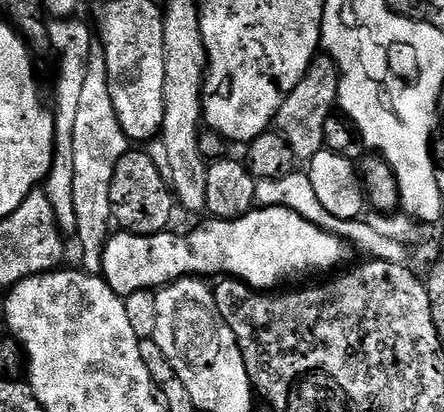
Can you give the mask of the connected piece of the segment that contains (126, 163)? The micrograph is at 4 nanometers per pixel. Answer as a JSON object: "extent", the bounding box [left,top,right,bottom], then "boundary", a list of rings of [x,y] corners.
{"extent":[110,151,174,237],"boundary":[[[129,151],[122,155],[122,159],[118,159],[110,187],[110,203],[115,224],[121,230],[149,237],[165,232],[171,226],[168,224],[172,221],[174,194],[161,166],[159,169],[155,159],[148,153]]]}

